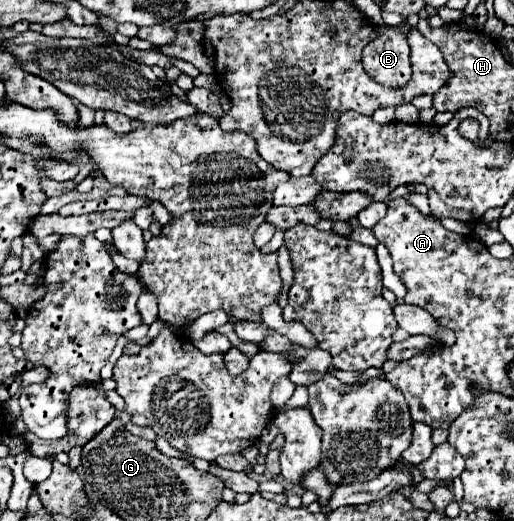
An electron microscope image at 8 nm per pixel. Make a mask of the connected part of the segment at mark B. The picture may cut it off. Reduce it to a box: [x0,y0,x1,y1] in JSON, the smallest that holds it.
[363,27,411,85]

